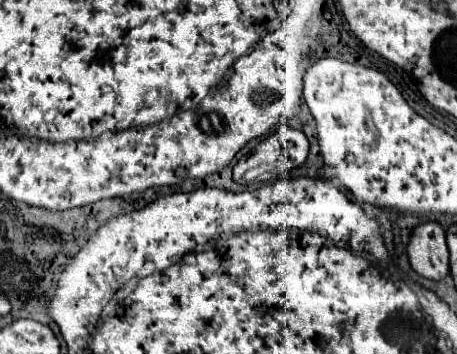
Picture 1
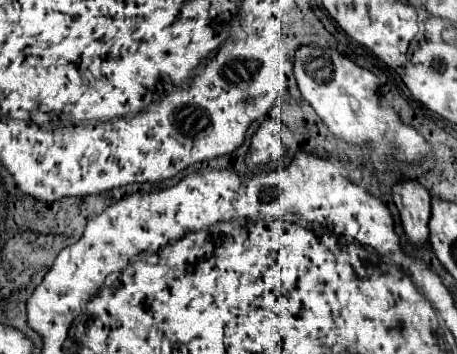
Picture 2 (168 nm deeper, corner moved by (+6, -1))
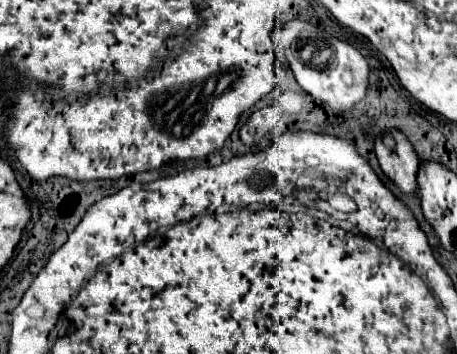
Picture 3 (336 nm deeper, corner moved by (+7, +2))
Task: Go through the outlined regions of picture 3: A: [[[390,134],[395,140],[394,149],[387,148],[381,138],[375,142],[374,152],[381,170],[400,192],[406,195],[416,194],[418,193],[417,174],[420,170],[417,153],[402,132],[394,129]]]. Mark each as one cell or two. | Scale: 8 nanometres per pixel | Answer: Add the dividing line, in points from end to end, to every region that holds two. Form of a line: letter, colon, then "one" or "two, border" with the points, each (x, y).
A: one

